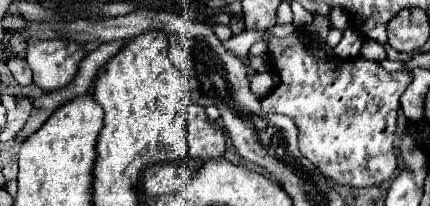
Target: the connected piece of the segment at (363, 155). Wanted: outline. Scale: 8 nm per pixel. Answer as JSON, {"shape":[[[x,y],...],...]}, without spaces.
{"shape":[[[294,30],[290,36],[262,38],[268,46],[270,68],[278,76],[278,84],[274,90],[262,98],[262,110],[266,114],[286,114],[298,126],[298,142],[300,152],[308,158],[326,178],[336,184],[362,188],[362,186],[380,186],[390,180],[396,172],[396,156],[392,150],[396,116],[400,108],[400,96],[412,84],[410,72],[386,72],[374,60],[366,60],[364,56],[356,56],[352,60],[340,60],[334,56],[316,58],[310,52],[310,42],[302,30]]]}

